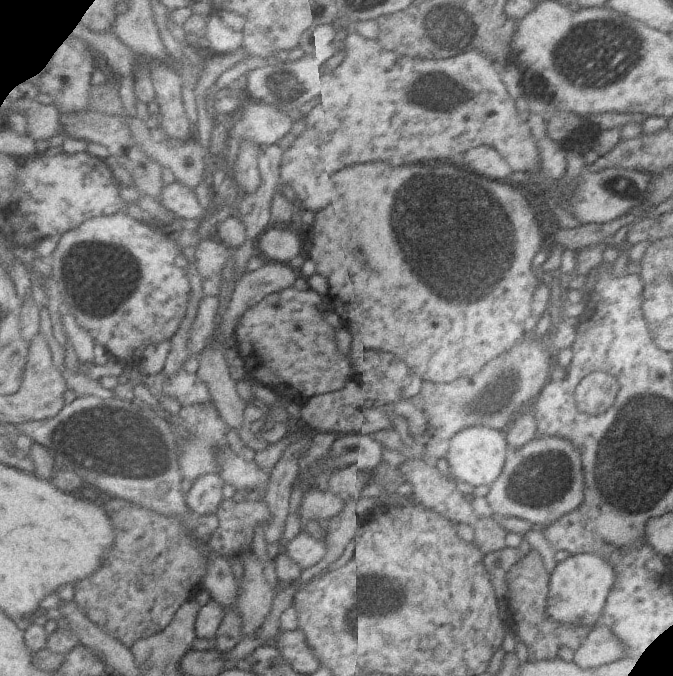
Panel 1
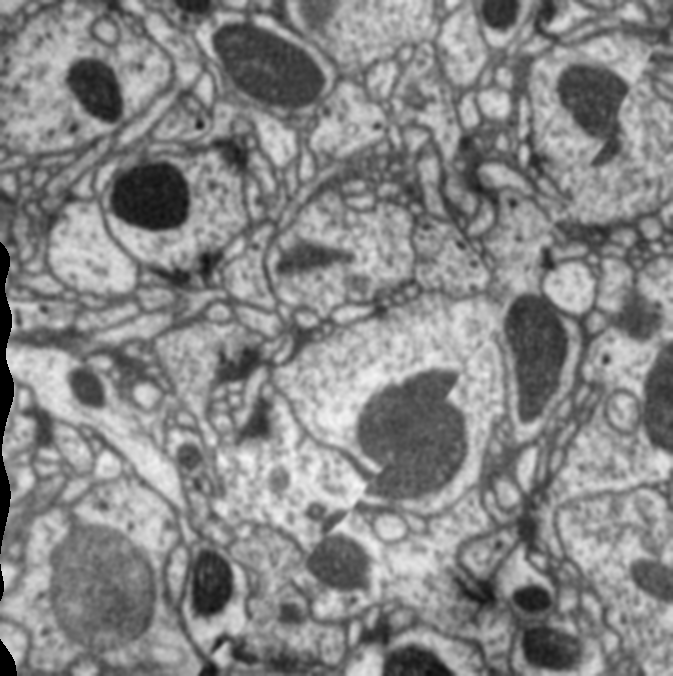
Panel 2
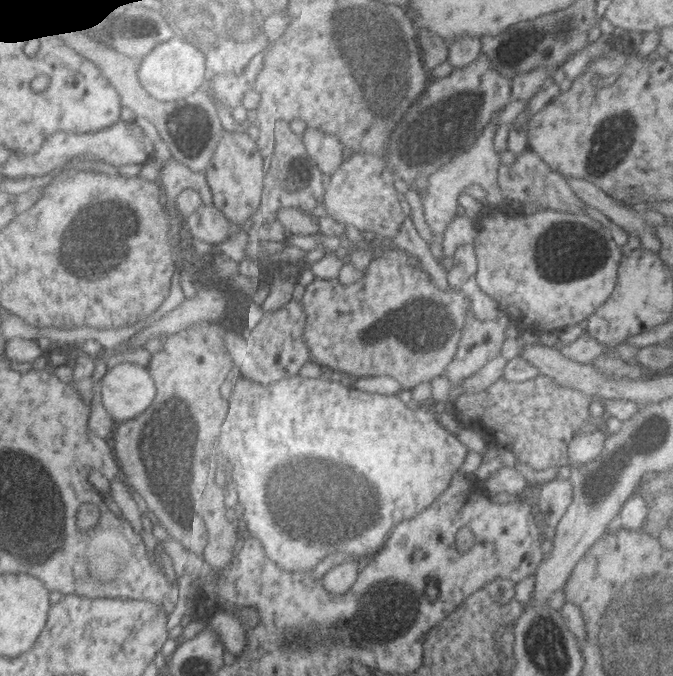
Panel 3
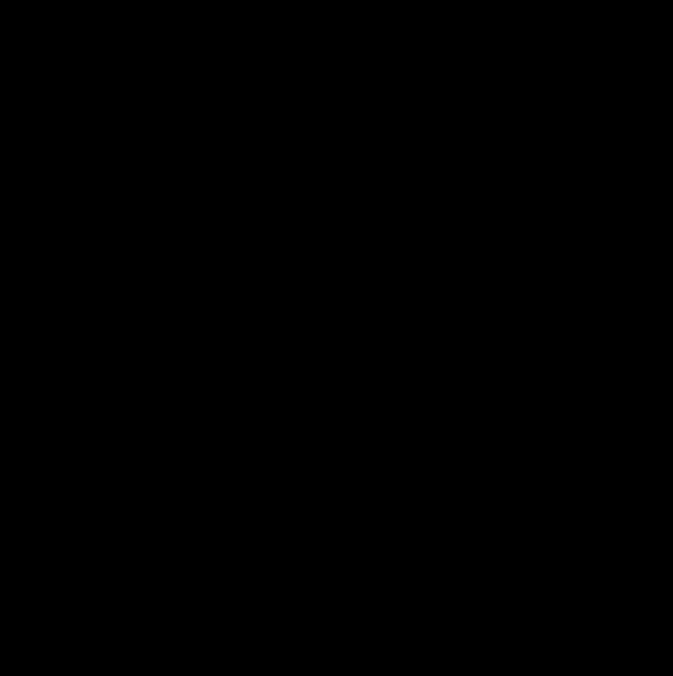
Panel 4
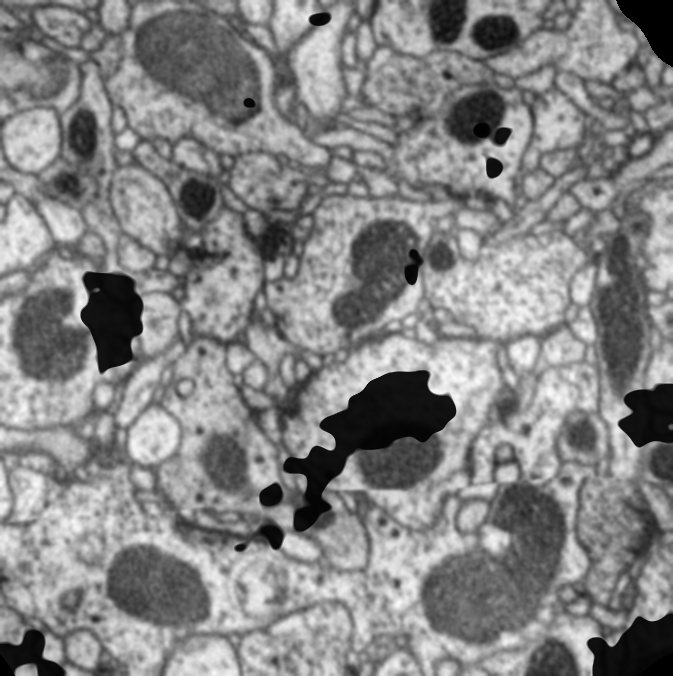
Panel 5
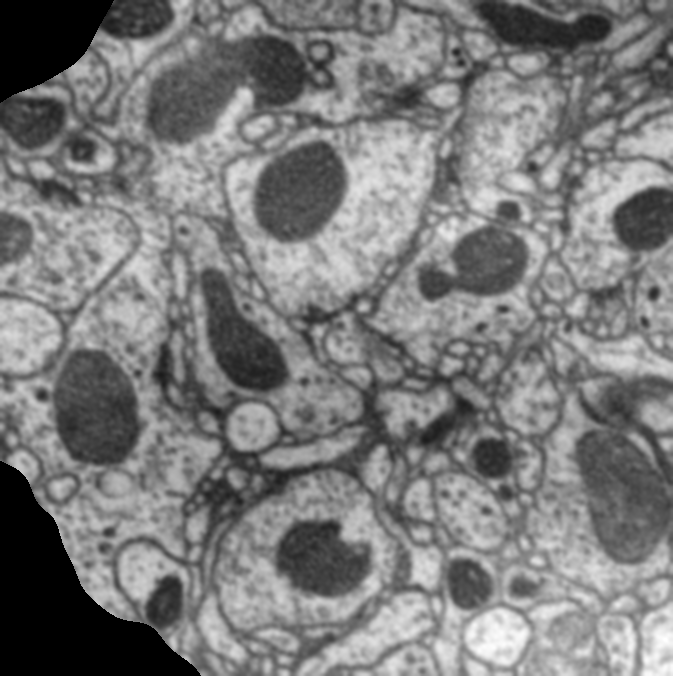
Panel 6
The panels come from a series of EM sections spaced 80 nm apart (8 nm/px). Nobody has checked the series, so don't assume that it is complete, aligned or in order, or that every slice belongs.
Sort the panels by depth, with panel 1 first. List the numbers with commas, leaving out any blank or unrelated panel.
1, 2, 3, 6, 5

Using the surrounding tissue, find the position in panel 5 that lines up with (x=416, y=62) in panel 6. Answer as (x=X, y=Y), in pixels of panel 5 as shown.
(x=552, y=387)

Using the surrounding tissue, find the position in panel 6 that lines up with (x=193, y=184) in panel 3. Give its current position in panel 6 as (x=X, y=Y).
(x=435, y=540)

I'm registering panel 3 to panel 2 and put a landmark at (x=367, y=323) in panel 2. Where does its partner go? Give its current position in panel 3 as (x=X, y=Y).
(x=361, y=397)

